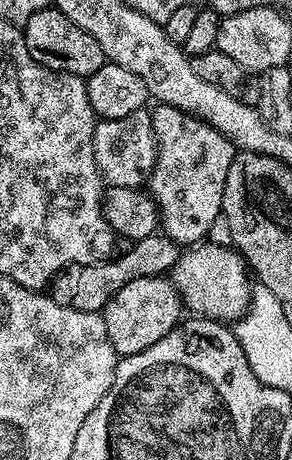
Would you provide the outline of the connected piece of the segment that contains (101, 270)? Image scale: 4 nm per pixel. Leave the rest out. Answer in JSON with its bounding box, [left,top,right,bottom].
[70,231,182,313]

